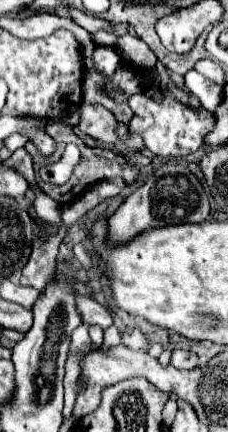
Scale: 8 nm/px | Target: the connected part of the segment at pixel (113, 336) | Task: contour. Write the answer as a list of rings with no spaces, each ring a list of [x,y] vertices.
[[[111,325],[107,331],[105,331],[105,341],[103,341],[103,347],[101,349],[109,349],[109,347],[117,347],[121,345],[121,335],[117,331],[115,325]]]

